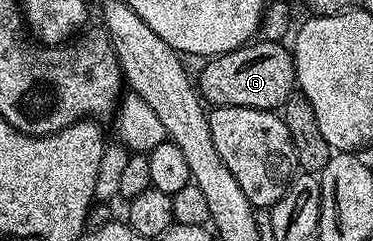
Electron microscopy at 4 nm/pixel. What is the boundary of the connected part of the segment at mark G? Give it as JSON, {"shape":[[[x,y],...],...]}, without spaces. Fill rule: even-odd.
{"shape":[[[252,40],[239,49],[222,53],[220,57],[212,57],[207,65],[197,73],[197,88],[206,104],[211,107],[228,105],[229,107],[253,107],[254,109],[278,110],[289,99],[289,95],[296,92],[295,59],[290,48],[278,41]]]}

